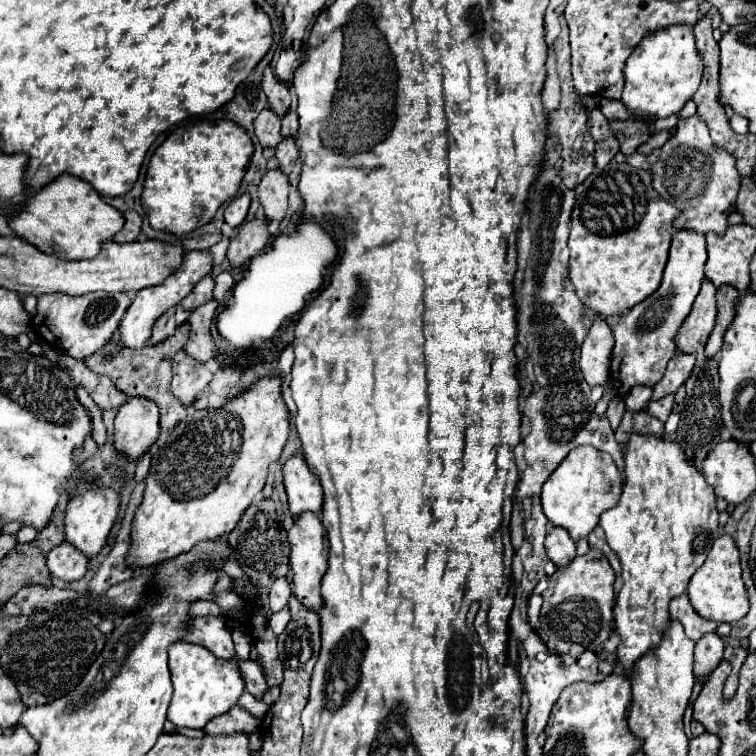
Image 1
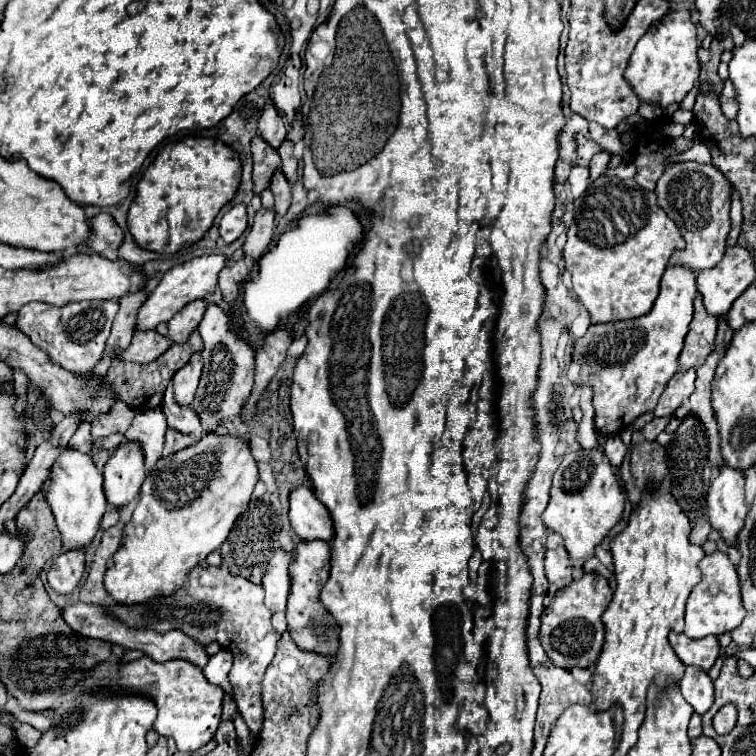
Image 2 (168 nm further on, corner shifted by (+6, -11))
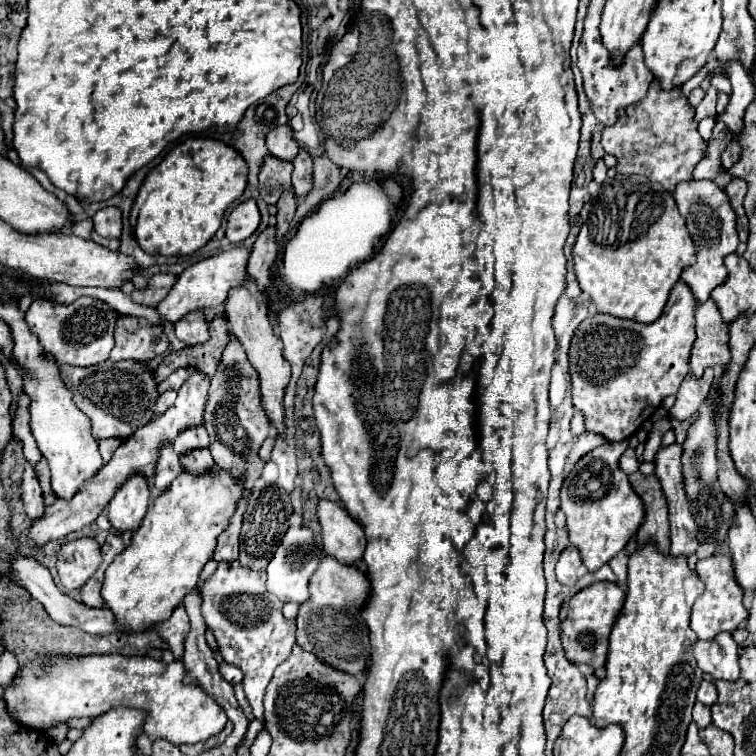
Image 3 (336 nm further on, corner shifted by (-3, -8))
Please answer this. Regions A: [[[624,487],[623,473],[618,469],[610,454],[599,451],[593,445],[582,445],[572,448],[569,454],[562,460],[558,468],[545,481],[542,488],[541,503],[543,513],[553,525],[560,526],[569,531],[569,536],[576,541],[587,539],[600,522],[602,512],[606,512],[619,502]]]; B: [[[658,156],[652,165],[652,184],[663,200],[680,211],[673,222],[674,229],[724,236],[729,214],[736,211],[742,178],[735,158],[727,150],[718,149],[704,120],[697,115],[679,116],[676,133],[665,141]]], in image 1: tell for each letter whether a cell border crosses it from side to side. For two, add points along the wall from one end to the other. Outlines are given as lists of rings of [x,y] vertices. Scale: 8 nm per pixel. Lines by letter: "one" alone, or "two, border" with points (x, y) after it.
A: one
B: one

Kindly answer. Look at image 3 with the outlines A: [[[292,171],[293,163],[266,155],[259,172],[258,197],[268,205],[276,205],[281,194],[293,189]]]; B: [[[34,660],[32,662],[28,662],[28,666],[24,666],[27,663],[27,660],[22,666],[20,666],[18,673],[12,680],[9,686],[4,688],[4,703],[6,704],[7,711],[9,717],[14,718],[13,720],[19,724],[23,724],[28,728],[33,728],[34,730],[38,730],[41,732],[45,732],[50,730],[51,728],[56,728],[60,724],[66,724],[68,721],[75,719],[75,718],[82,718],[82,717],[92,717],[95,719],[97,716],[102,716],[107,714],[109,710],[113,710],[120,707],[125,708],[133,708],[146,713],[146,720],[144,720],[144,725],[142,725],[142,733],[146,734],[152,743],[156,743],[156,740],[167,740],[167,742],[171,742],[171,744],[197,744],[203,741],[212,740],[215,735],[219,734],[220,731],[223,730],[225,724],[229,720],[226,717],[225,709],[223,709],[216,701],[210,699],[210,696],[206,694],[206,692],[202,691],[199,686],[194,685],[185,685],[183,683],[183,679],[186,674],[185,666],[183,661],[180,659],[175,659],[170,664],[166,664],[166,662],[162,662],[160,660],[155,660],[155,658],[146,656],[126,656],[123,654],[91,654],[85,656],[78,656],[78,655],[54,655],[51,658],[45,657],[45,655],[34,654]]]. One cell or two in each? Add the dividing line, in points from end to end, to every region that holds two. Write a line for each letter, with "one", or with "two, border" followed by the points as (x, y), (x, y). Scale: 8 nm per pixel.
A: one
B: one

